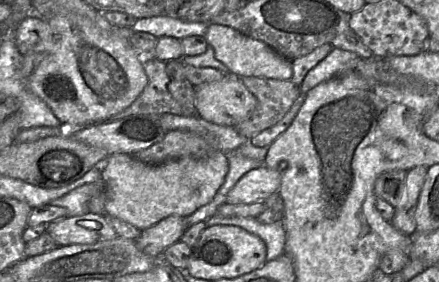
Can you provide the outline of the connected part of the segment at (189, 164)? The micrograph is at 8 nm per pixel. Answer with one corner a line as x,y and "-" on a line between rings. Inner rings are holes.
222,151
158,165
143,163
128,154
108,156
107,166
101,174
106,194
105,213
140,230
172,215
187,217
212,200
228,171
228,154

